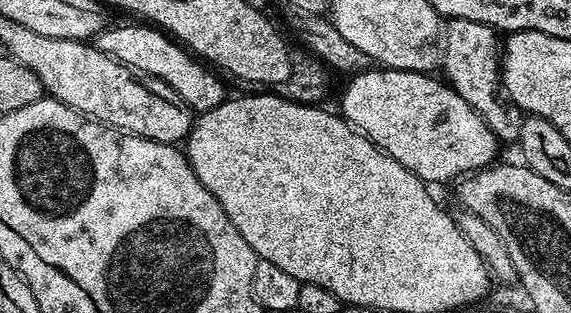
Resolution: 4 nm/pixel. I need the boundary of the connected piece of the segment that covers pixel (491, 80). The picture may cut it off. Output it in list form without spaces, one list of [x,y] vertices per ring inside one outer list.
[[[449,20],[447,24],[447,43],[443,48],[440,67],[445,68],[444,79],[449,87],[461,95],[487,122],[487,126],[497,136],[498,141],[505,140],[510,146],[516,145],[525,116],[521,107],[507,94],[501,80],[502,45],[498,33],[487,24],[470,20]]]

